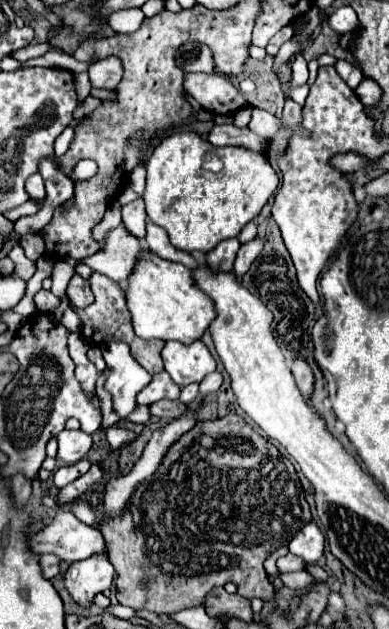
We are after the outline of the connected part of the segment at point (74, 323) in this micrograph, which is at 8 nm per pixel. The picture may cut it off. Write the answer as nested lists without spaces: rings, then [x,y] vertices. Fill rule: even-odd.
[[[70,307],[64,311],[62,325],[66,327],[69,332],[80,331],[81,324],[78,315]]]

